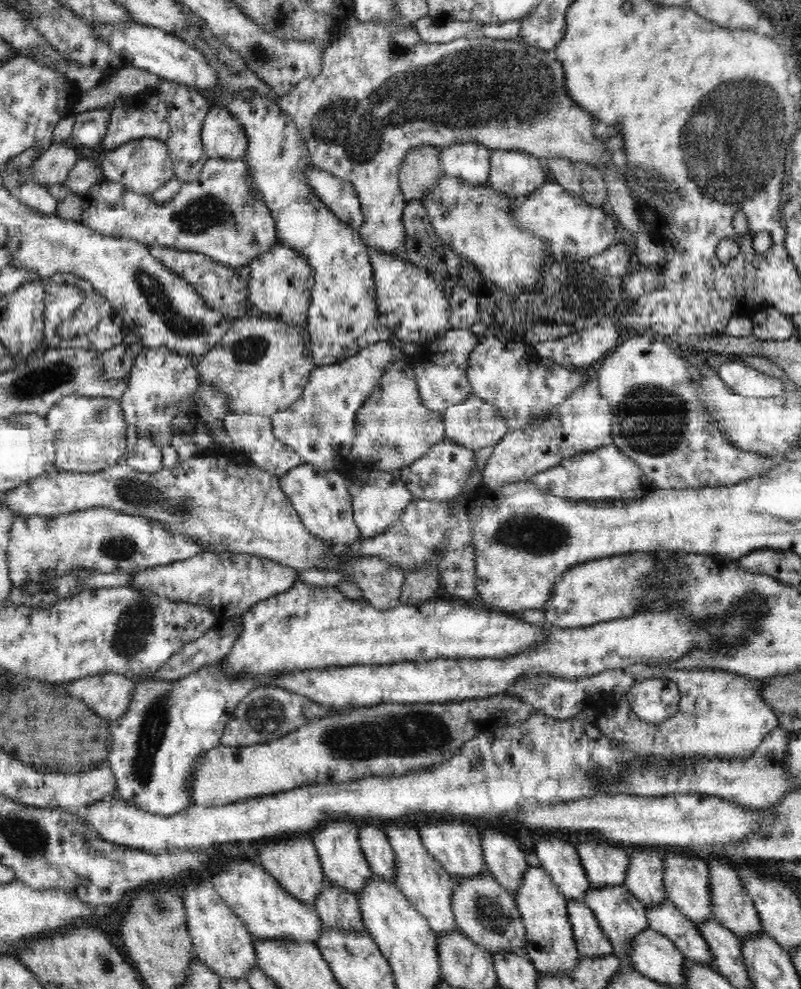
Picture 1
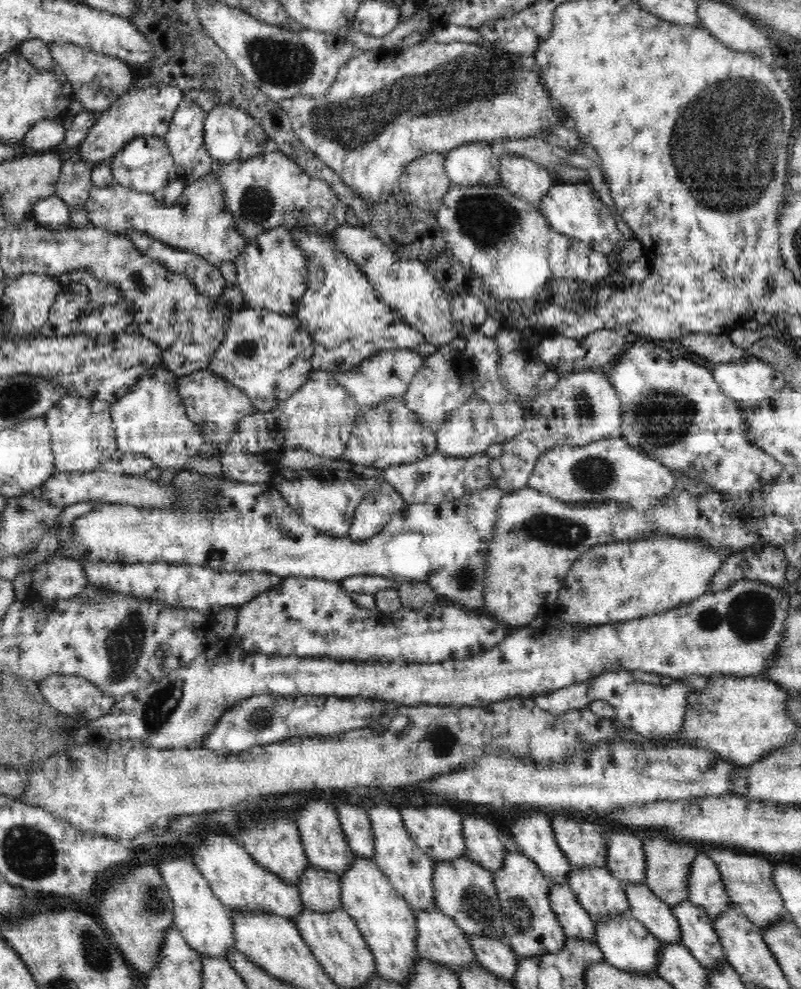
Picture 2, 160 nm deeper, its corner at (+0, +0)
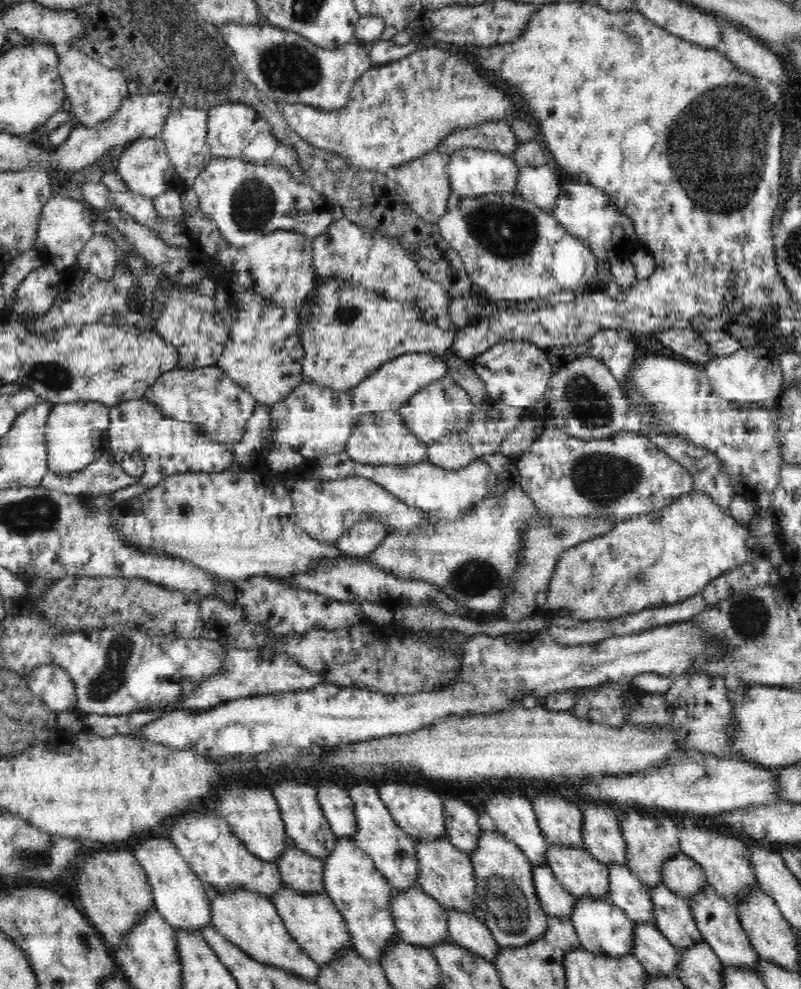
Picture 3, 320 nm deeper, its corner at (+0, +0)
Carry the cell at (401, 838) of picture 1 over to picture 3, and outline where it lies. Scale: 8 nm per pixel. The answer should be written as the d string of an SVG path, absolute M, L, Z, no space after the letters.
M350 781L350 783L352 786L347 791L354 803L354 814L356 821L358 821L356 834L352 840L358 848L370 856L376 869L380 871L394 890L410 890L410 888L418 886L416 842L396 825L390 811L382 802L375 784L364 781Z

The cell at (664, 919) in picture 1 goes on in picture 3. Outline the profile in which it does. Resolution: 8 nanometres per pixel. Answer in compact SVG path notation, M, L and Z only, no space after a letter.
M609 866L610 890L608 900L614 907L620 908L634 922L654 920L654 903L650 891L627 866Z

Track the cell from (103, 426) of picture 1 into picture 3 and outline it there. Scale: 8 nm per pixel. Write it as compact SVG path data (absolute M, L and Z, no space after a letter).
M93 401L56 404L45 426L47 442L47 470L58 475L86 468L102 454L111 454L109 443L110 407Z

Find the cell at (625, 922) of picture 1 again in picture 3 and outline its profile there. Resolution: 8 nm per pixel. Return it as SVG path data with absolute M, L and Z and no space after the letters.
M548 845L548 867L558 883L576 898L608 899L609 866L601 864L583 848Z

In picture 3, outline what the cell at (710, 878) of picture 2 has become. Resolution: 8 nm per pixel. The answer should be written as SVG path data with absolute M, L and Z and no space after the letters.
M683 853L670 858L662 870L664 880L663 886L666 886L673 894L679 898L690 900L708 886L708 880L702 867L692 861Z

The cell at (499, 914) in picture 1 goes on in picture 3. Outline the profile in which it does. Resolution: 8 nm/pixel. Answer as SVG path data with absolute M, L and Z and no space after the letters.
M445 836L434 842L416 842L416 860L418 864L418 886L432 896L444 910L454 910L475 914L480 908L476 901L476 880L474 865L469 854L455 848Z

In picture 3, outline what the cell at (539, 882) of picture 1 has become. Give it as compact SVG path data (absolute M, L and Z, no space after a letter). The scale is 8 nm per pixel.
M482 830L478 846L469 858L474 865L476 901L480 903L474 915L491 930L498 946L521 947L541 937L547 927L548 915L536 895L533 865L522 850L497 831Z

